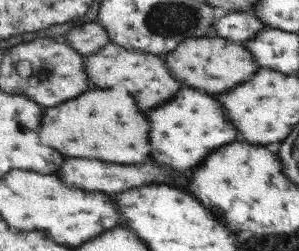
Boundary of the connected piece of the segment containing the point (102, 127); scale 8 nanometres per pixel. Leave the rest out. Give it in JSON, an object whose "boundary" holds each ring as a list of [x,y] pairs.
{"boundary":[[[92,88],[82,92],[82,96],[70,100],[68,104],[60,104],[56,108],[48,108],[42,128],[40,128],[40,138],[44,144],[56,148],[58,152],[74,158],[98,158],[104,162],[116,162],[116,164],[138,164],[144,162],[150,154],[150,134],[148,134],[148,120],[146,120],[146,110],[138,106],[134,100],[134,94],[130,94],[126,88]]]}

